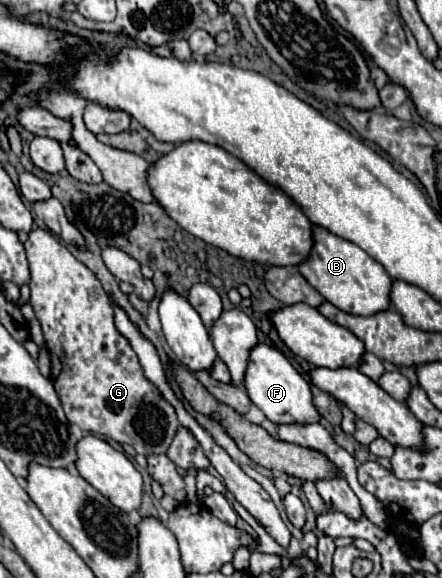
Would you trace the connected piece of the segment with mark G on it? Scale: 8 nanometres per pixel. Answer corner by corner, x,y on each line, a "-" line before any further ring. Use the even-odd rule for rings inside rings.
33,229
29,233
25,251
31,269
31,307
45,335
45,345
51,355
51,381
69,423
79,425
81,431
105,435
117,443
127,443
143,455
165,453
179,427
175,409
163,399
163,395
159,395
159,389
149,379
143,379
143,367
139,367
135,351
131,351
127,339
115,331
115,311
111,311
111,301
103,291
101,281
69,251
67,245
59,243
45,229

